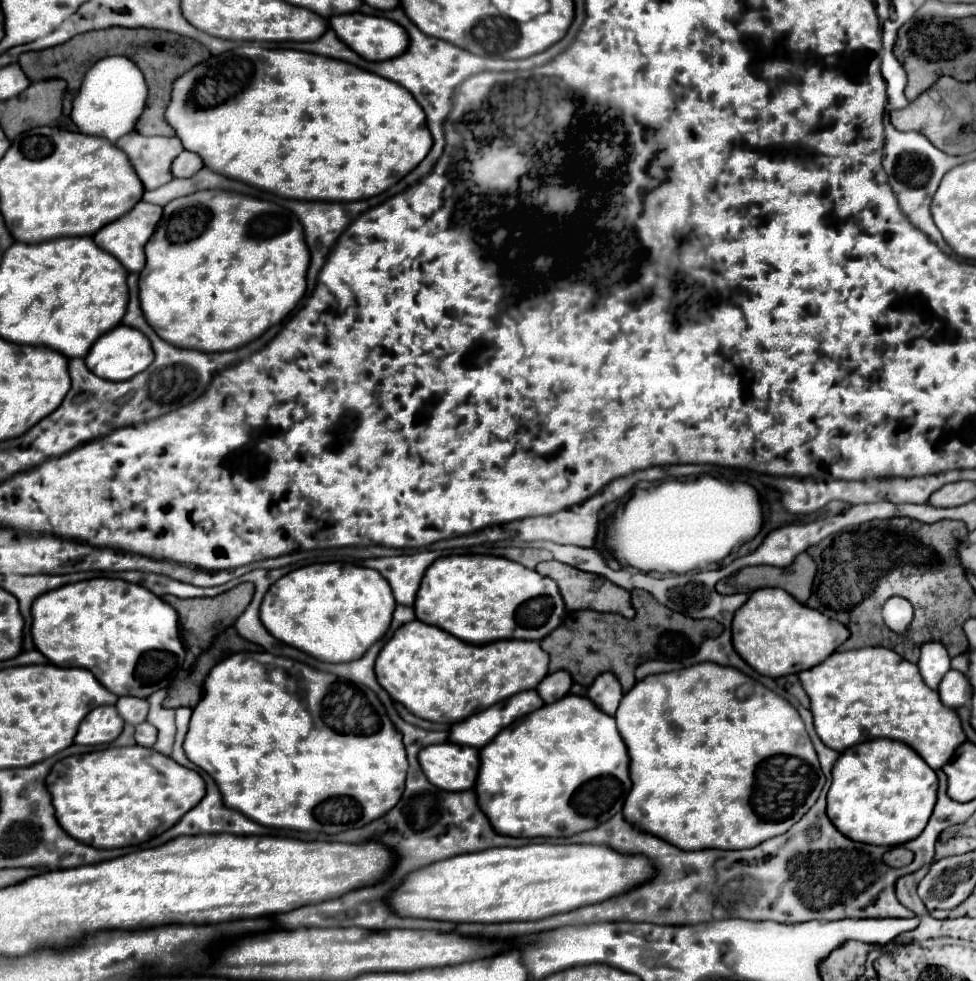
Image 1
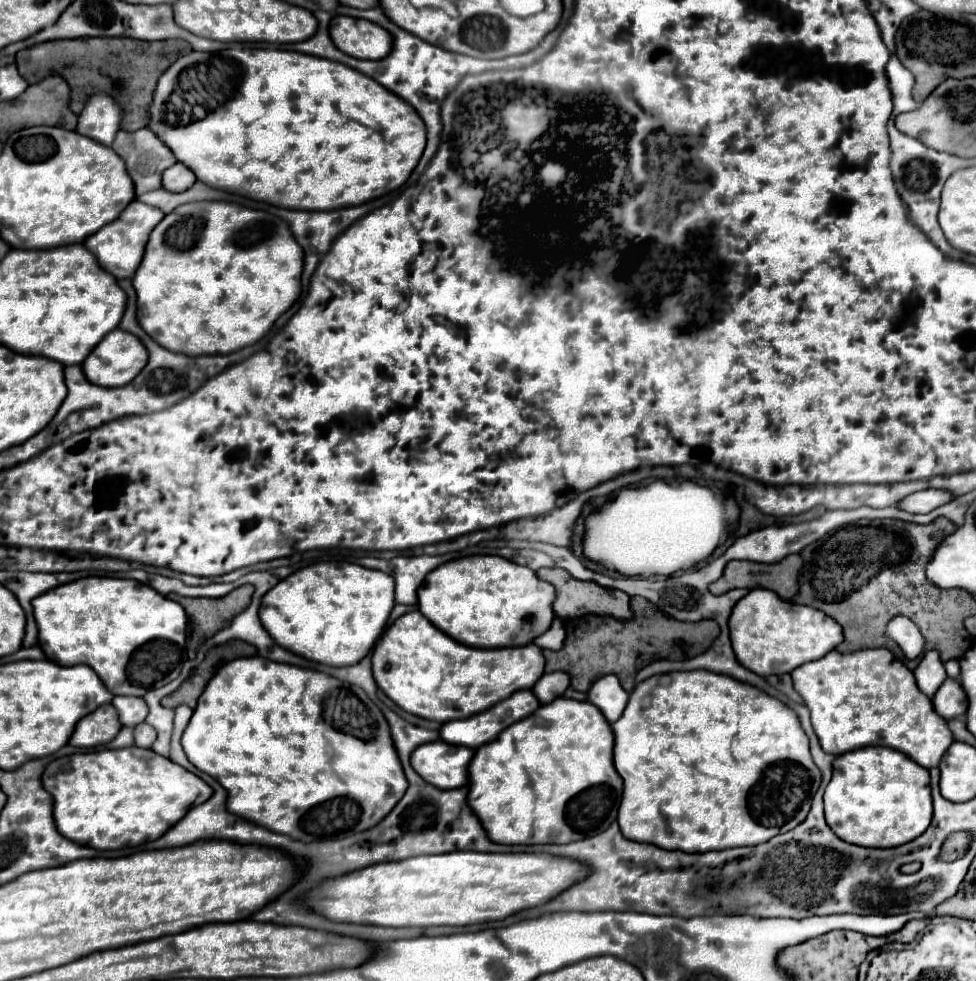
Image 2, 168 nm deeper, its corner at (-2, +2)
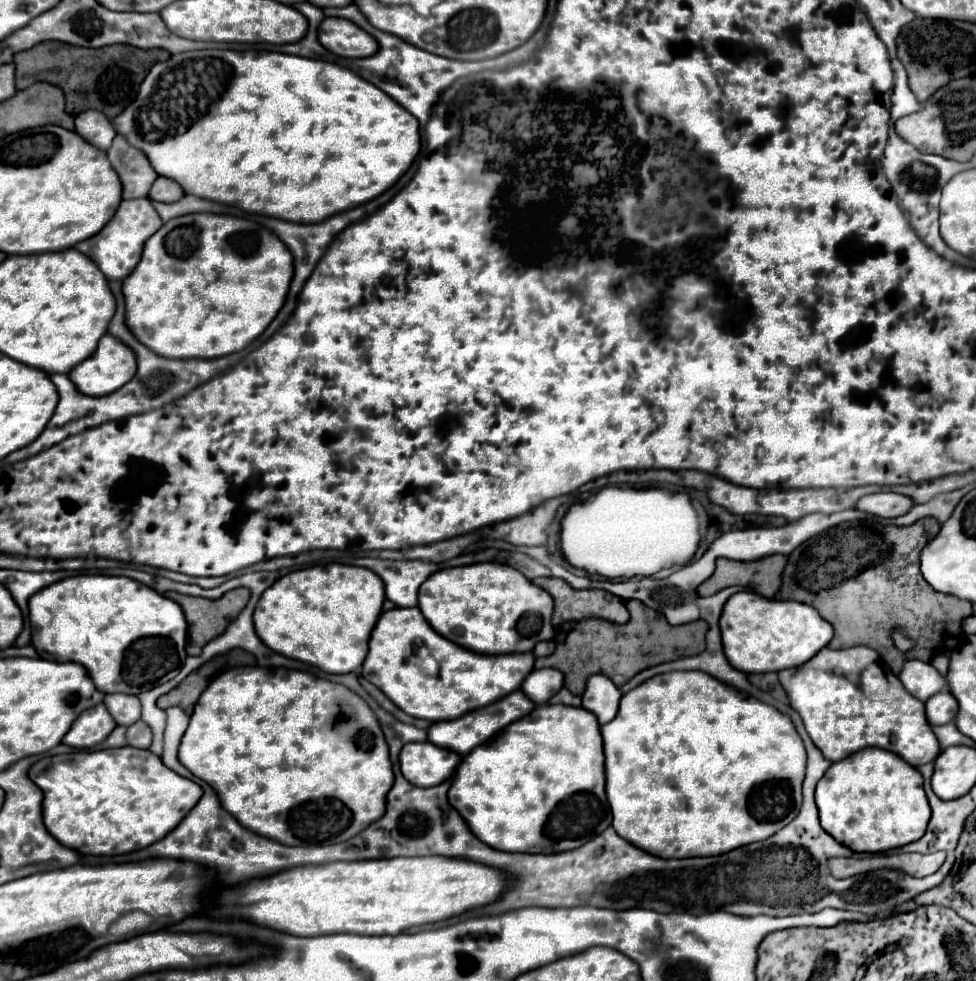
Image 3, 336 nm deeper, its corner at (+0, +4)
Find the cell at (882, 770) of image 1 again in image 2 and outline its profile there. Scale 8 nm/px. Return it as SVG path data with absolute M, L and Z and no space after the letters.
M867 746L851 750L847 754L837 756L833 762L833 778L827 784L823 796L825 820L839 838L851 844L867 848L893 848L899 844L907 844L921 836L931 822L933 806L929 780L929 770L923 766L915 766L915 762L899 750L887 746Z

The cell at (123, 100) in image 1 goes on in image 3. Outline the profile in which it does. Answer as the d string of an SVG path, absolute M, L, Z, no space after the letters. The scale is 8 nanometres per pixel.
M85 110L75 118L75 132L99 150L107 150L115 138L109 118L99 110Z

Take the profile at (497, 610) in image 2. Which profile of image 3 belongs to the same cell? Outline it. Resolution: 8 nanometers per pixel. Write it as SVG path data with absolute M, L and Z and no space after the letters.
M479 562L479 564L445 568L435 572L419 588L419 608L435 632L459 644L461 648L479 654L531 652L537 642L555 638L555 628L551 624L553 598L543 588L535 588L535 584L531 584L515 568L495 562Z

